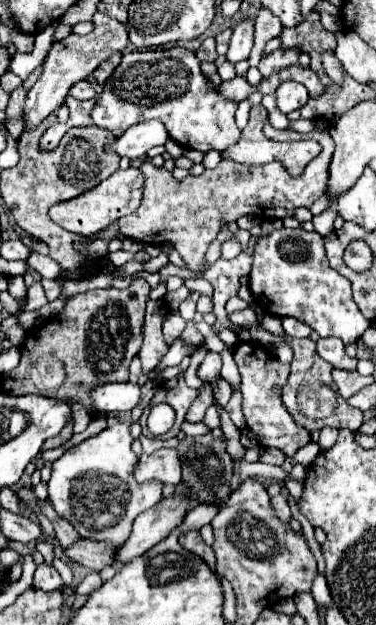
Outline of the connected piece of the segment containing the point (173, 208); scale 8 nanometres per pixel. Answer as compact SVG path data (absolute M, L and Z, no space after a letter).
M268 124L263 127L263 133L267 138L274 141L316 140L316 142L322 144L322 152L316 160L312 160L308 164L306 172L298 178L290 176L278 162L270 162L270 164L262 164L262 166L242 166L240 168L240 164L236 164L236 162L222 160L218 164L218 168L206 170L202 176L188 176L184 180L176 180L166 168L162 168L162 166L158 168L152 162L144 162L140 166L140 170L146 178L142 204L130 216L120 218L120 232L126 238L132 238L132 240L138 240L138 242L144 242L144 244L154 244L154 246L162 246L162 242L172 244L180 252L182 260L186 262L186 268L196 272L196 274L202 274L204 272L204 254L208 250L206 246L210 246L210 242L216 238L222 222L236 222L240 216L246 216L246 214L252 214L260 220L288 218L288 216L294 216L294 210L300 208L300 206L310 208L314 204L314 200L320 198L326 192L326 186L328 186L328 166L330 166L330 160L332 160L332 154L334 154L332 136L328 132L299 133L291 129L274 130Z

